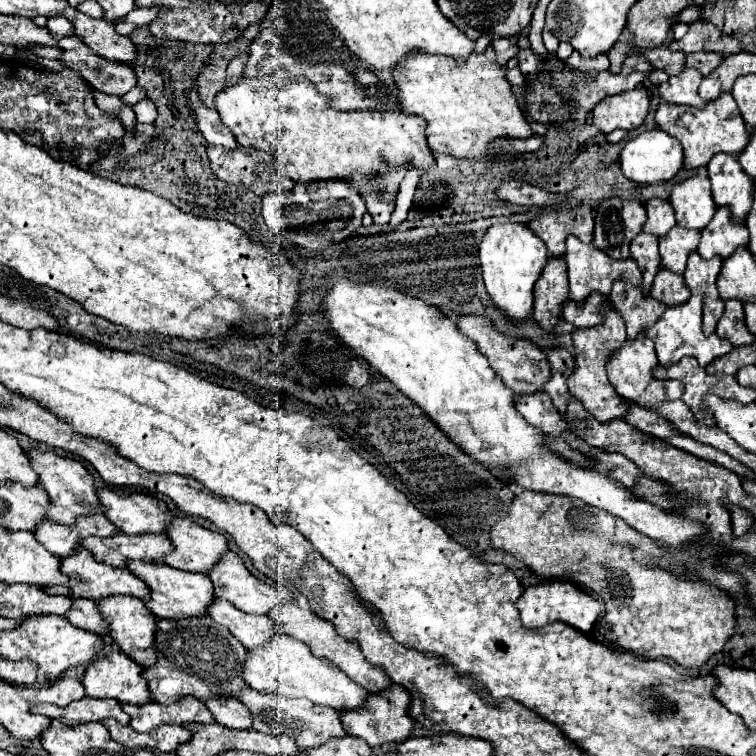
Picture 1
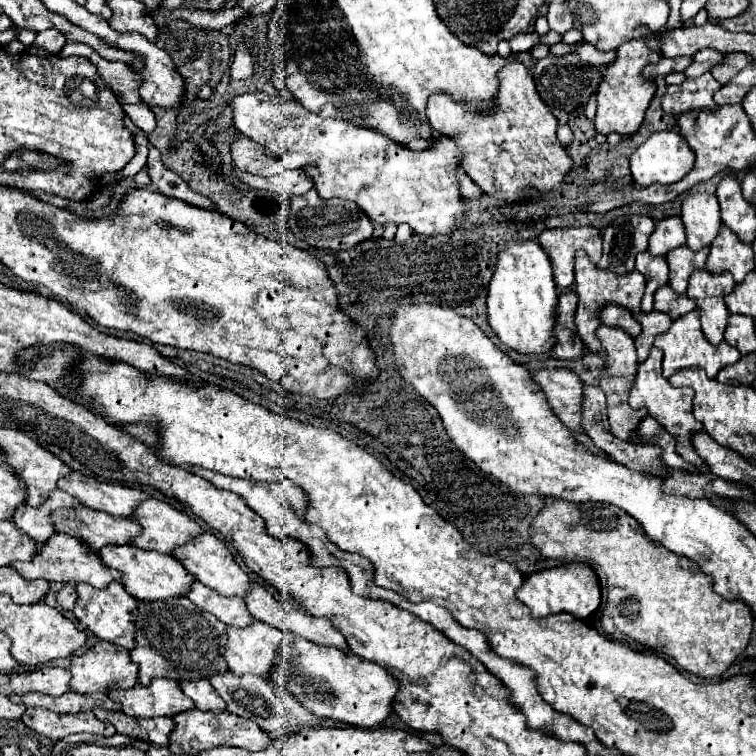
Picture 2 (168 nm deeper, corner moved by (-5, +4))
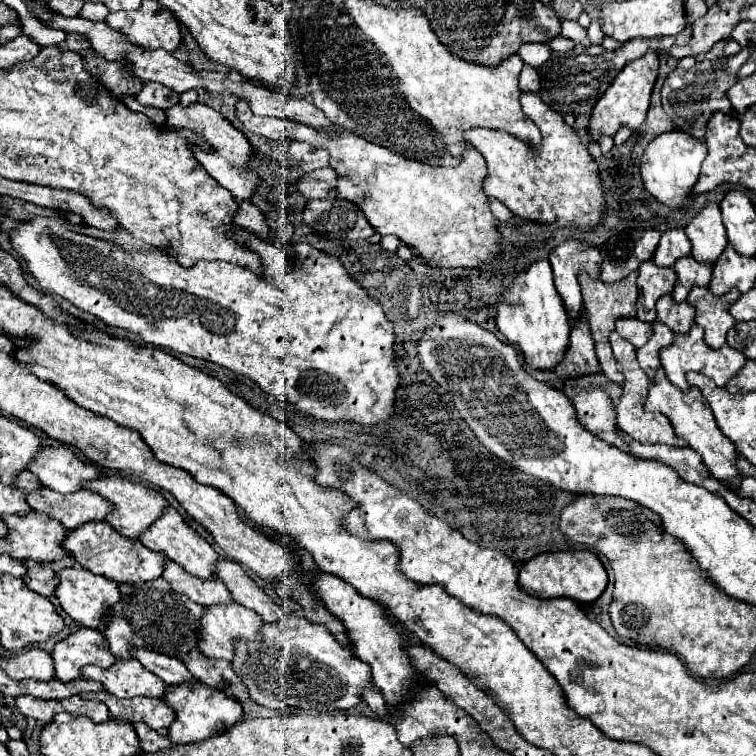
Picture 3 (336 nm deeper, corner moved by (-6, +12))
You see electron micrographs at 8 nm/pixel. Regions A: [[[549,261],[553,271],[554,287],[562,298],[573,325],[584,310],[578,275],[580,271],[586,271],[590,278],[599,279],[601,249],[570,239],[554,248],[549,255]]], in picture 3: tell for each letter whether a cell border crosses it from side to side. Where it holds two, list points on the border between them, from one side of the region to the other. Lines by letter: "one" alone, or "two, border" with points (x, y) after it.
A: one

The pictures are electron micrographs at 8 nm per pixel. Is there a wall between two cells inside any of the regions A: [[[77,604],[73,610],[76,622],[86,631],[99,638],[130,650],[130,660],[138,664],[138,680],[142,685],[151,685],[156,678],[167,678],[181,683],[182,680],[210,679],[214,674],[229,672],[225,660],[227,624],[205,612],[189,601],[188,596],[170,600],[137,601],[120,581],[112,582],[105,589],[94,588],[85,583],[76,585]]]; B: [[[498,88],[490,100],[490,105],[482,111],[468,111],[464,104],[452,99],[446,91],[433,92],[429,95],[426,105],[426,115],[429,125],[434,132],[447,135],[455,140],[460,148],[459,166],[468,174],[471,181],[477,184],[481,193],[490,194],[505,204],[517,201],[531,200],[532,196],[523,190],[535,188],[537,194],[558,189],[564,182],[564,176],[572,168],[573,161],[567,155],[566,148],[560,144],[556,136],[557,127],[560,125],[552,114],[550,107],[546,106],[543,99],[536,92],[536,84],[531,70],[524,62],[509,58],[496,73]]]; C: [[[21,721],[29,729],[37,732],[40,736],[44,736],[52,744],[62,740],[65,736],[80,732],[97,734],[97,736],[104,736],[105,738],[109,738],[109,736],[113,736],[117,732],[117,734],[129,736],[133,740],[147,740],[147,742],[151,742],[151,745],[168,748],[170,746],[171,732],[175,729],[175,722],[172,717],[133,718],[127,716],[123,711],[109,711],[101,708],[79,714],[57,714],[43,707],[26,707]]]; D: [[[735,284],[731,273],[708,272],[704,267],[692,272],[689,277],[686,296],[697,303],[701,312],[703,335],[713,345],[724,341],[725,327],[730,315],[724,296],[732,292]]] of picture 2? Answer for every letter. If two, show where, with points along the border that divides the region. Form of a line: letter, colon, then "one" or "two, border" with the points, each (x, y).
A: two, border (138, 601), (137, 614), (133, 621), (135, 643), (130, 651)
B: one
C: two, border (92, 711), (99, 719), (108, 721), (116, 731)
D: one

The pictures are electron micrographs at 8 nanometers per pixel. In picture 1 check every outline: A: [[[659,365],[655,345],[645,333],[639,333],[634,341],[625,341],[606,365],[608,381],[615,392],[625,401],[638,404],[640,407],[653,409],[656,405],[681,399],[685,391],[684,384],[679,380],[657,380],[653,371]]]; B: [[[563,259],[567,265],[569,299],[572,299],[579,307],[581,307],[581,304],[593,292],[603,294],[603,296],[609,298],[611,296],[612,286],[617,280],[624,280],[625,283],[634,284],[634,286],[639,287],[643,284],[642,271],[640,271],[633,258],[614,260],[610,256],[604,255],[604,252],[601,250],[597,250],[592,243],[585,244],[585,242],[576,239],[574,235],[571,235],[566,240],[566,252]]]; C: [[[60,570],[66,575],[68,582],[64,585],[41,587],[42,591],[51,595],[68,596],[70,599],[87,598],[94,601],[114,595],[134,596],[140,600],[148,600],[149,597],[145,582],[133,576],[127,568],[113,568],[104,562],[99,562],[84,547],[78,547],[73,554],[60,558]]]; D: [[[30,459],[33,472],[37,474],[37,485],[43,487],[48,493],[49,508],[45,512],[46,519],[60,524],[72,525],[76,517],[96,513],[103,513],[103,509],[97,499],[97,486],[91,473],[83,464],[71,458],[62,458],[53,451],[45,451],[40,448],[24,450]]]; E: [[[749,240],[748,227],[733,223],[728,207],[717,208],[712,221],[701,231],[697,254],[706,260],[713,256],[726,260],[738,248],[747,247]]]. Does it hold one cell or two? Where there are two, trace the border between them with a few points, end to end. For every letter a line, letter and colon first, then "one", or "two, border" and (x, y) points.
A: one
B: one
C: one
D: one
E: one

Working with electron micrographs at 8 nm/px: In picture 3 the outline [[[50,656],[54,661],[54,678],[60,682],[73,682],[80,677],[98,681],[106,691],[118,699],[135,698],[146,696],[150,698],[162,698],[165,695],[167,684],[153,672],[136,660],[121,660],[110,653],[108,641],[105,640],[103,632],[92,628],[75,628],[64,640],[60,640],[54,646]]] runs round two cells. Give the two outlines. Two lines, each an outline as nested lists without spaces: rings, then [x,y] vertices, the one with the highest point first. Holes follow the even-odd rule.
[[[87,627],[75,628],[75,631],[54,646],[50,656],[54,661],[54,678],[64,683],[78,680],[81,677],[82,667],[86,665],[110,668],[110,665],[114,664],[117,659],[110,653],[108,641],[105,640],[103,632]]]
[[[116,659],[110,668],[86,665],[81,669],[81,677],[98,681],[118,699],[137,696],[162,698],[167,688],[167,684],[160,677],[146,671],[142,664],[133,659]]]

